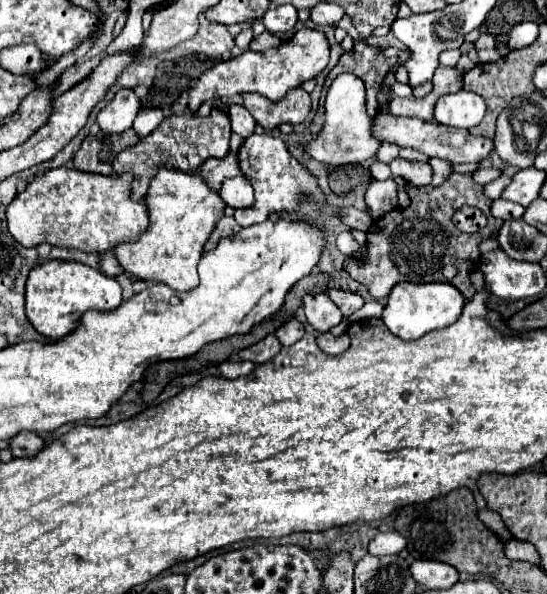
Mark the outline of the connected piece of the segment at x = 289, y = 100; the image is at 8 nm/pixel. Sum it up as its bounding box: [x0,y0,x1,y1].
[244,87,310,129]

